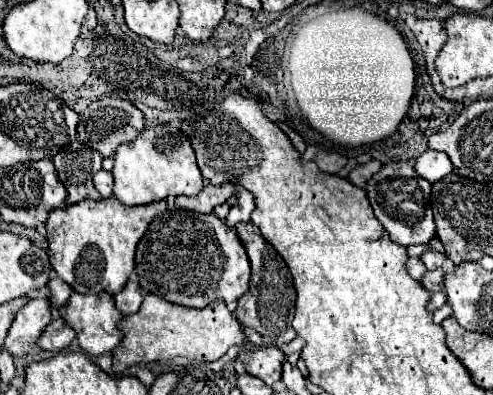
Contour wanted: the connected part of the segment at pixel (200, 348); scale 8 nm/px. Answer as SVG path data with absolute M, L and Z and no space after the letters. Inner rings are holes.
M146 294L140 310L136 314L122 316L118 328L124 338L120 340L118 348L112 350L112 370L116 374L134 364L172 360L178 356L194 358L198 362L214 362L230 346L246 342L240 322L222 300L216 300L206 308L186 308L180 304L164 302L164 298L154 298L152 294Z

